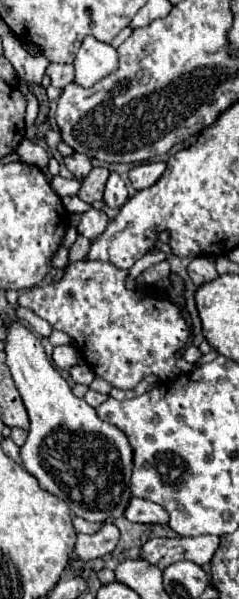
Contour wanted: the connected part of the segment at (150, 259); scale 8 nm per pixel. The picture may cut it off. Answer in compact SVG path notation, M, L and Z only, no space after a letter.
M148 252L139 259L130 269L129 278L127 278L127 288L133 290L136 287L136 278L146 269L151 266L167 260L167 254L164 252Z

